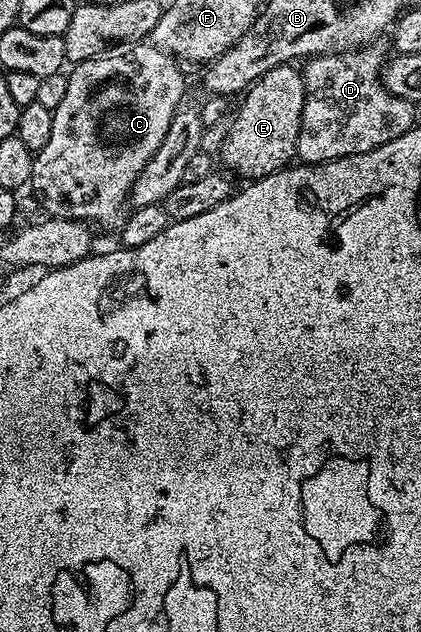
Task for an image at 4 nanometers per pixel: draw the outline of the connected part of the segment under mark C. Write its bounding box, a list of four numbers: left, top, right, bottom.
[30,45,184,225]

